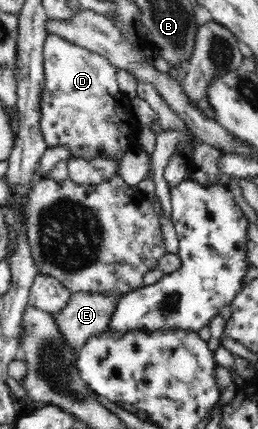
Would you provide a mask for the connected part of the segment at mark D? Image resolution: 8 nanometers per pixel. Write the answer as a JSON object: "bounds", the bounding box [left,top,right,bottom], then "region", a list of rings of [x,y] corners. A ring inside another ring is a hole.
{"bounds":[38,34,136,163],"region":[[[59,34],[47,35],[42,50],[42,88],[38,94],[38,113],[40,113],[40,133],[46,141],[47,148],[66,147],[69,159],[115,160],[121,163],[122,156],[130,151],[130,118],[136,118],[128,106],[128,97],[120,92],[116,81],[118,67],[105,56],[78,46],[62,38]]]}

